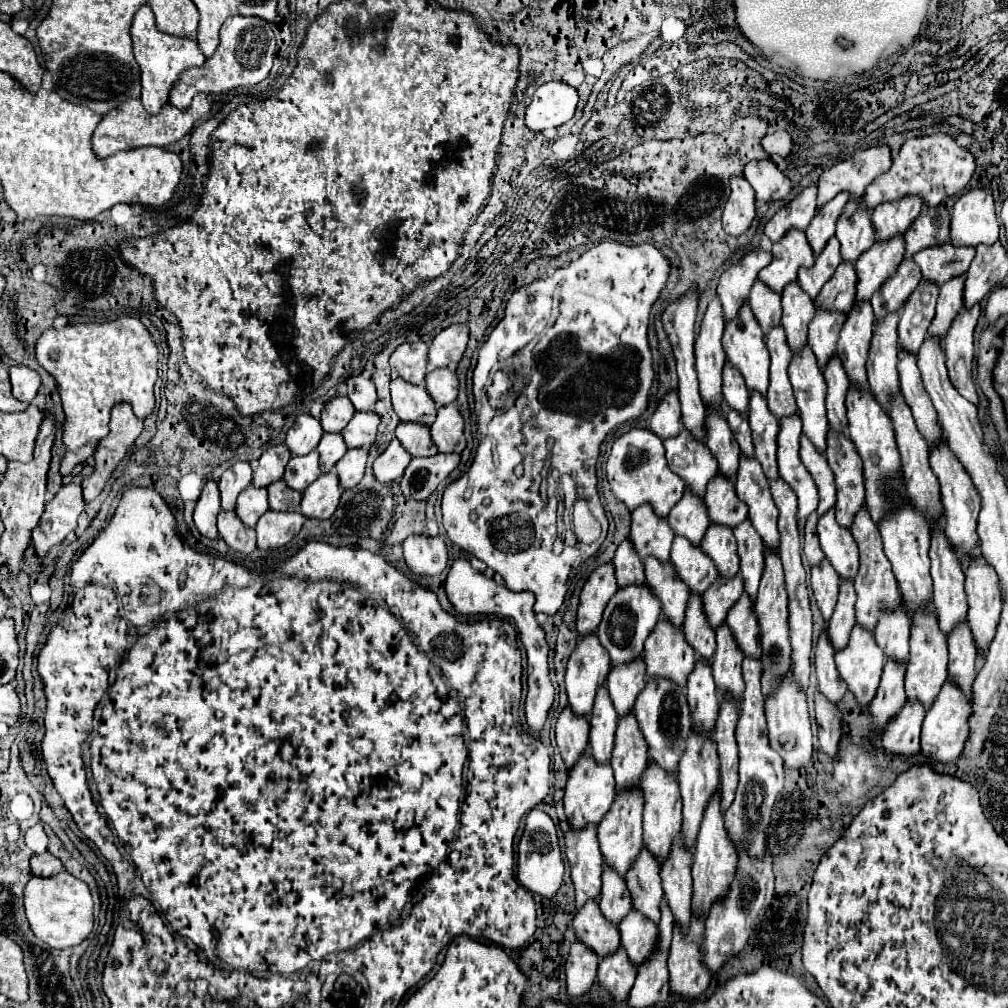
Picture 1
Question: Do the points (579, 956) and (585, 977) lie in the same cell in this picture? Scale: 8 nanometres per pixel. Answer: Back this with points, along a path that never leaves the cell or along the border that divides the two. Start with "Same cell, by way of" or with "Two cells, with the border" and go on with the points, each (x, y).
Same cell, by way of (578, 971)

